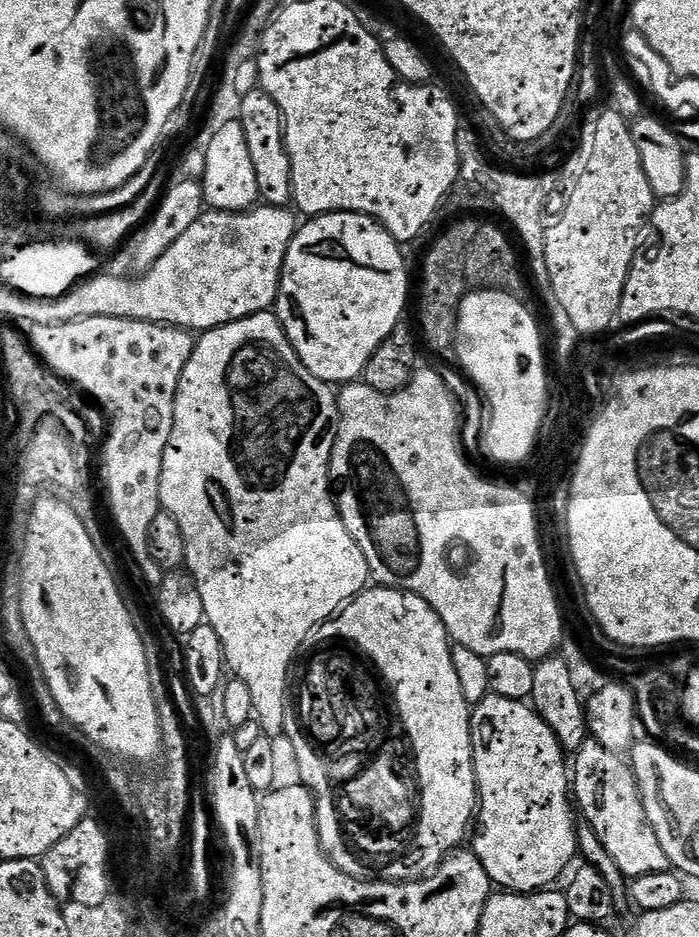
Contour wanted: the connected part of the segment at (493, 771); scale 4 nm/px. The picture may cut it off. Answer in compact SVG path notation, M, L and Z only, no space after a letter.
M489 694L472 709L472 749L478 797L478 827L474 832L476 857L484 864L486 874L497 889L509 892L551 889L555 885L552 883L564 871L569 871L568 863L578 856L578 816L570 795L570 768L564 765L566 753L554 730L546 726L531 703Z

